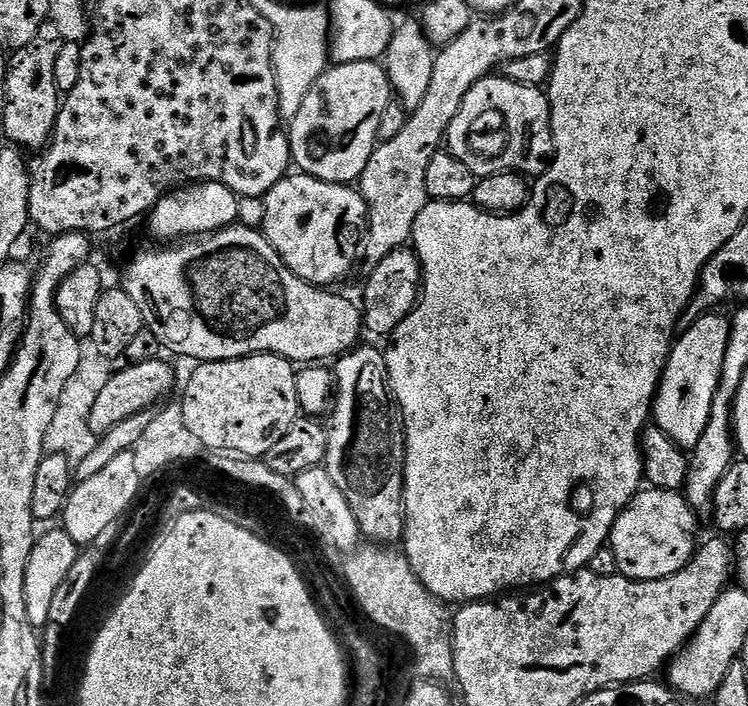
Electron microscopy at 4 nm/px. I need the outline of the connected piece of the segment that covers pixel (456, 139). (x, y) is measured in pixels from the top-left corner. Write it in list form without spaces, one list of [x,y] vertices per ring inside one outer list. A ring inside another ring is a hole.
[[[503,74],[483,76],[462,98],[462,106],[448,127],[446,148],[458,162],[466,162],[478,178],[496,178],[501,172],[538,178],[556,159],[547,91],[519,84]]]

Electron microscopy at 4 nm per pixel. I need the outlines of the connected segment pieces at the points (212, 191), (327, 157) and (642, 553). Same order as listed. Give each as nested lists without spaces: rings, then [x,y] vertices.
[[[189,184],[163,196],[154,205],[146,223],[160,242],[176,242],[181,238],[206,236],[209,232],[221,232],[237,223],[241,197],[224,184]]]
[[[375,60],[356,61],[329,67],[318,77],[315,86],[306,94],[302,110],[291,117],[292,128],[287,129],[288,141],[292,147],[292,163],[305,176],[313,176],[331,184],[351,185],[359,181],[366,170],[372,152],[380,140],[378,126],[382,122],[382,110],[393,103],[394,93],[383,63]]]
[[[651,486],[637,492],[636,497],[620,511],[614,522],[610,546],[618,558],[620,575],[631,580],[657,580],[678,574],[698,551],[696,540],[697,513],[688,505],[688,497],[680,492],[658,490]]]

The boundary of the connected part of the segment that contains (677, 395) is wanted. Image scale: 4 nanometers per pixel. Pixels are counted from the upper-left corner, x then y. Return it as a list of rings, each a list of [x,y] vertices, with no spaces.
[[[716,310],[705,312],[677,335],[660,379],[656,401],[652,403],[651,419],[678,447],[685,450],[698,446],[710,422],[714,394],[718,394],[722,364],[726,362],[726,346],[730,342],[732,329],[731,319],[727,315],[720,315],[724,314]]]

